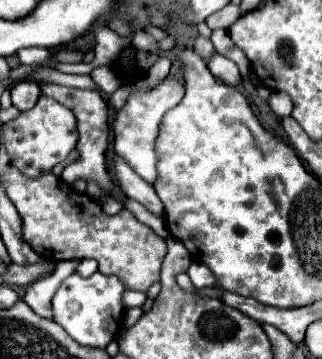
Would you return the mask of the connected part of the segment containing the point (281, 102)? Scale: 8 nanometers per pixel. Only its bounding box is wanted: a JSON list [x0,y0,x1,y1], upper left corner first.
[268,93,292,117]

